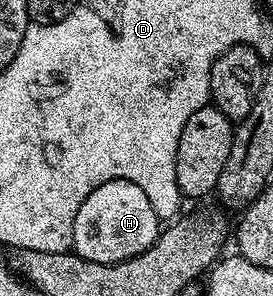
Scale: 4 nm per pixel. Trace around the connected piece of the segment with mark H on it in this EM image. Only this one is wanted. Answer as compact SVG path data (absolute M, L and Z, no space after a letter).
M110 180L97 186L97 190L93 190L93 194L89 194L89 198L85 198L85 202L81 202L81 210L77 210L77 218L73 222L71 246L75 255L85 258L89 262L116 264L149 250L149 246L153 246L153 242L159 237L160 231L159 215L153 210L153 202L149 202L145 190L141 190L141 186L128 180Z

